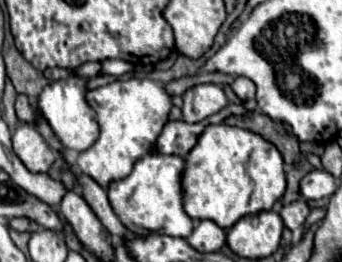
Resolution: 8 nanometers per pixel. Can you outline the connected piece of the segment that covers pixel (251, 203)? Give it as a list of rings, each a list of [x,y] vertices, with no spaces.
[[[208,125],[184,159],[182,205],[192,219],[210,219],[230,229],[240,217],[268,211],[286,191],[280,151],[252,131],[230,125]]]

